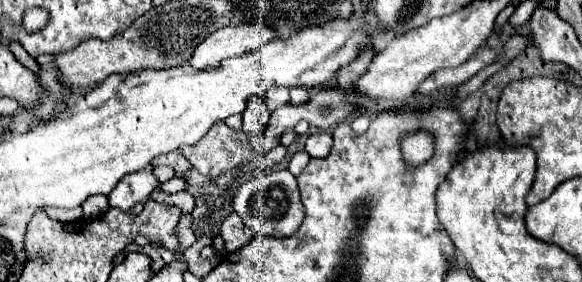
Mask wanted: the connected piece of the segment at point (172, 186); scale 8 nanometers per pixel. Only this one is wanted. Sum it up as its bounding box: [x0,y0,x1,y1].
[158,177,186,193]

